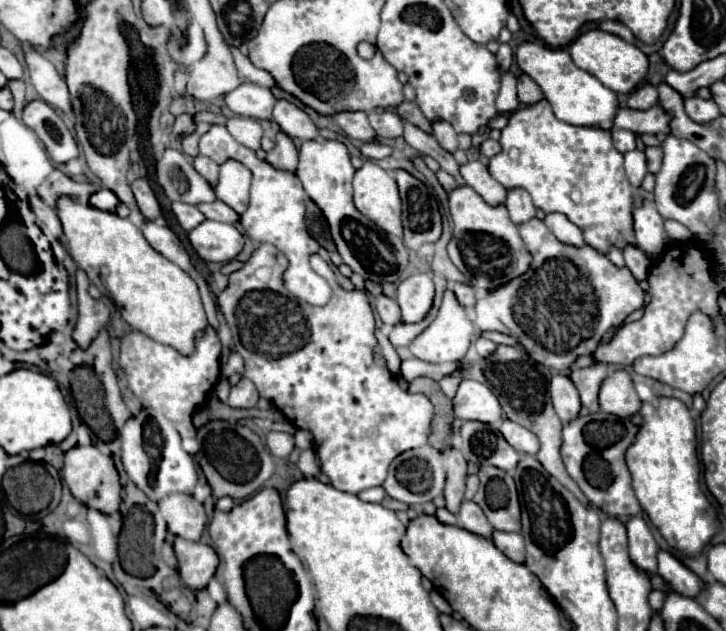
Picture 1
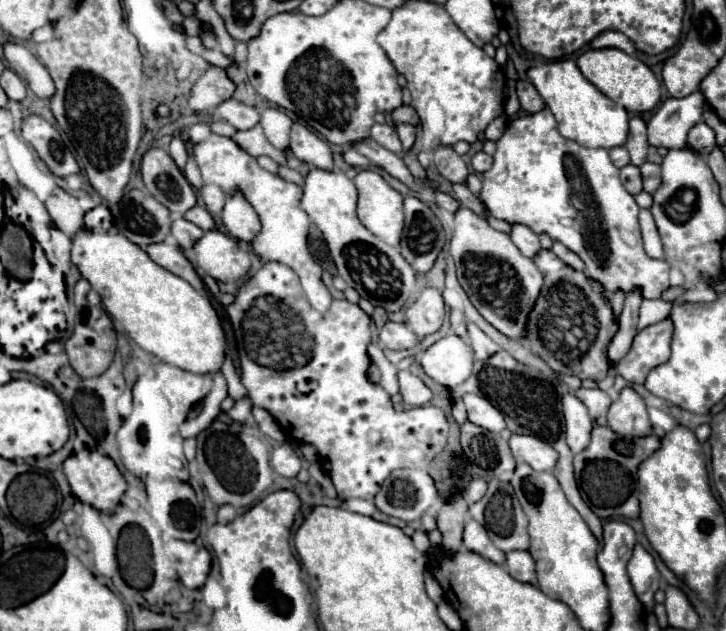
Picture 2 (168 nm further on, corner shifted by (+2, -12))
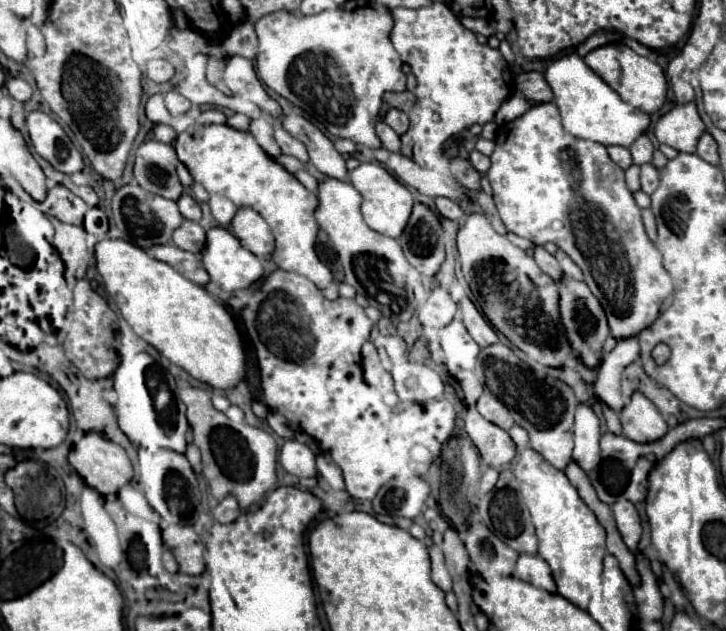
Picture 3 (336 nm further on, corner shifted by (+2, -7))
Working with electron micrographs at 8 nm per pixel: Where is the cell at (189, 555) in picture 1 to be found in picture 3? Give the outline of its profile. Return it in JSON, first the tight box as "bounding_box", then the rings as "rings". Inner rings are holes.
{"bounding_box":[161,525,205,575],"rings":[[[169,525],[161,533],[163,543],[175,555],[179,567],[187,575],[201,575],[205,569],[203,543],[189,525]]]}

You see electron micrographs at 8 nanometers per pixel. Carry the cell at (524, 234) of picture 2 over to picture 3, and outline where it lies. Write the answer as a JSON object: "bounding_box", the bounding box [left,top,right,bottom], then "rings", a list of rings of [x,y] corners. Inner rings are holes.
{"bounding_box":[533,245,563,283],"rings":[[[541,245],[535,247],[533,251],[533,259],[537,261],[537,265],[541,267],[541,271],[545,271],[555,283],[559,283],[563,279],[563,271],[561,271],[561,265],[557,263],[557,259],[553,255],[549,255]]]}

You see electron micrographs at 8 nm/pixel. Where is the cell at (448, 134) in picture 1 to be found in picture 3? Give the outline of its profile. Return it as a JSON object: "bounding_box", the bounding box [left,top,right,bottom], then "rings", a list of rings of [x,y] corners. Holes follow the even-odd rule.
{"bounding_box":[451,159,481,191],"rings":[[[453,159],[451,161],[451,173],[465,189],[481,191],[481,185],[479,185],[481,175],[475,171],[475,167],[467,159]]]}

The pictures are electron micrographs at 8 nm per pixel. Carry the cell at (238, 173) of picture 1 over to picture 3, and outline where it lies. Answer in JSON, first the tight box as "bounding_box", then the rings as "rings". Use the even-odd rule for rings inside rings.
{"bounding_box":[231,207,275,259],"rings":[[[241,207],[233,217],[231,231],[241,239],[245,247],[249,247],[249,251],[253,251],[253,255],[259,259],[271,259],[275,239],[269,225],[259,213],[249,207]]]}

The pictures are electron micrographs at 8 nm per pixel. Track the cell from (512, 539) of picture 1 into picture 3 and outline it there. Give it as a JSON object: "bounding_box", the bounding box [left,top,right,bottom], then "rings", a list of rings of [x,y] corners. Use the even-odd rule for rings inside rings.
{"bounding_box":[515,555,557,593],"rings":[[[521,555],[515,567],[515,577],[531,583],[533,587],[557,593],[557,585],[553,583],[553,571],[549,571],[549,565],[539,555]]]}

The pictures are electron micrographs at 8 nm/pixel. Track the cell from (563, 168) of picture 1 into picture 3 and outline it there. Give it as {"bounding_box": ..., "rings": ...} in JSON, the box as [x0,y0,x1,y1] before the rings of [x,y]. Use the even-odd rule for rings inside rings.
{"bounding_box":[487,103,673,339],"rings":[[[555,103],[533,105],[527,113],[503,125],[495,141],[497,147],[491,155],[487,179],[491,181],[493,199],[505,227],[515,235],[533,241],[535,245],[555,243],[577,263],[591,293],[603,305],[611,335],[615,339],[637,337],[645,327],[651,327],[651,323],[659,317],[663,299],[673,291],[673,281],[661,265],[661,253],[645,235],[641,209],[625,185],[623,169],[609,159],[607,147],[569,135],[561,125]]]}

